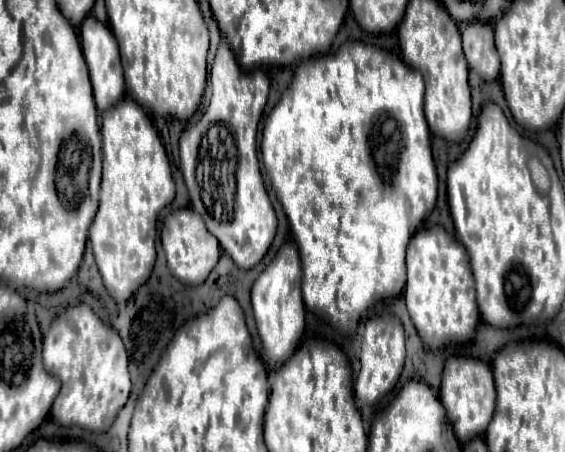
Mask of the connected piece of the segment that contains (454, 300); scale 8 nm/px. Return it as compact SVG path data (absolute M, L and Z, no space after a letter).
M443 226L419 228L407 246L405 302L409 316L427 348L443 348L453 342L467 342L475 334L479 310L473 290L469 254Z

